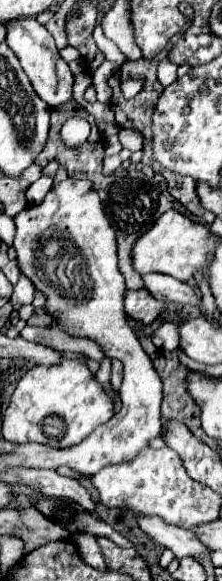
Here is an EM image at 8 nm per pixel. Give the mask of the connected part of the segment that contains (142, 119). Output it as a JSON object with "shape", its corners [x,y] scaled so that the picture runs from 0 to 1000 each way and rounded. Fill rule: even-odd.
{"shape":[[[635,107],[644,114],[635,117],[608,117],[608,110],[563,110],[536,124],[518,124],[491,134],[491,148],[500,148],[500,155],[509,155],[509,169],[500,169],[500,186],[509,186],[509,193],[518,193],[518,207],[527,207],[527,217],[545,217],[545,220],[563,220],[563,210],[572,210],[572,220],[608,220],[608,224],[626,224],[644,234],[653,234],[649,246],[649,269],[640,279],[658,284],[698,287],[716,298],[739,294],[739,289],[689,272],[689,258],[680,243],[680,193],[689,193],[689,182],[707,179],[707,169],[725,165],[725,158],[734,158],[734,148],[725,148],[725,141],[707,138],[707,110],[698,107],[680,107],[680,117],[671,117],[671,110],[662,107]],[[608,131],[626,131],[635,138],[644,138],[644,155],[608,165],[608,169],[590,169],[590,172],[563,172],[563,165],[554,165],[554,158],[545,158],[545,141],[554,138],[572,138],[572,134],[608,134]]]}

